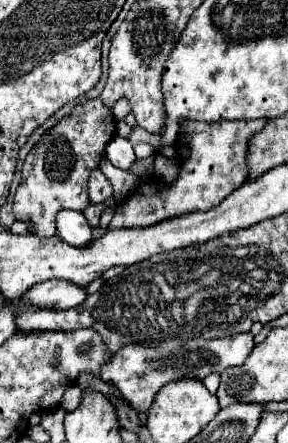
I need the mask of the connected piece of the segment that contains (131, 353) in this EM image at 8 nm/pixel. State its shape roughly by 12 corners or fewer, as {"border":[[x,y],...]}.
{"border":[[252,333],[122,347],[102,367],[146,411],[162,385],[242,365]]}

